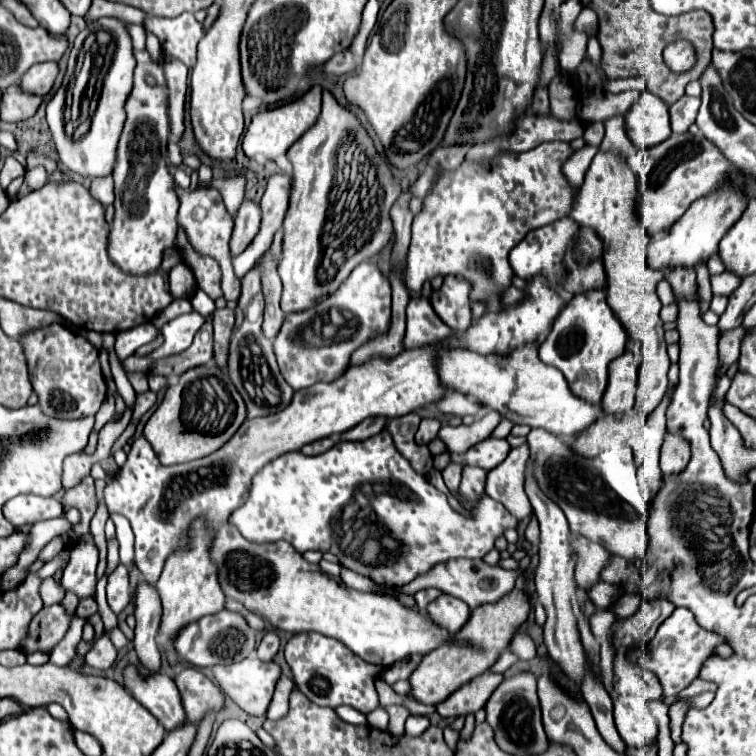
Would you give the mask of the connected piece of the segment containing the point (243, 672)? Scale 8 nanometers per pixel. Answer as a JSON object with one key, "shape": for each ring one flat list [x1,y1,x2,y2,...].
{"shape":[[246,658,236,664,216,664,212,666,212,674,228,698,232,698,232,702,236,702,244,712,250,716,266,716,276,682,282,676,282,668,274,660,264,662,260,658]]}

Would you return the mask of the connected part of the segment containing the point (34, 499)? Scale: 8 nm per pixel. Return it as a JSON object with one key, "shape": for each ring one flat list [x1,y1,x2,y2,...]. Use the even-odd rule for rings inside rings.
{"shape":[[20,494,4,504,4,516,14,526,34,524,38,520,60,516,60,502,54,498,40,498,34,494]]}

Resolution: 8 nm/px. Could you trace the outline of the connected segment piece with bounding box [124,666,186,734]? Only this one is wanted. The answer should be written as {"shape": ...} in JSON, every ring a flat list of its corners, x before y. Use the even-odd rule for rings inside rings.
{"shape":[[128,666,124,672,124,686,132,692,134,698,146,706,156,720,164,726,166,734,186,722,182,700,172,678,166,674,142,674,140,668]]}

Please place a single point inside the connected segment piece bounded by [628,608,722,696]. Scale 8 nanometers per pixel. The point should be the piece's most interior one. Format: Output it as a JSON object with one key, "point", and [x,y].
{"point":[675,654]}

